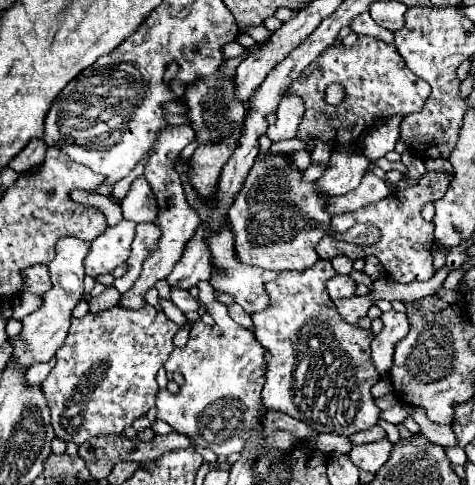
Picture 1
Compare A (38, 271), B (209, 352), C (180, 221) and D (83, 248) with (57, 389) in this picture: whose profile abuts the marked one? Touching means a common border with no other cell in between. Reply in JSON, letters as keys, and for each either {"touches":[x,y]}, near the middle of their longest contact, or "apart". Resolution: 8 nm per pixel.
{"A":"apart","B":{"touches":[169,356]},"C":{"touches":[131,308]},"D":{"touches":[65,336]}}

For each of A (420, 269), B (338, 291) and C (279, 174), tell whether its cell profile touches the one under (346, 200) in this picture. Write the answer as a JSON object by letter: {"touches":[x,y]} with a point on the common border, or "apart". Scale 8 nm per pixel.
{"A":{"touches":[362,205]},"B":"apart","C":{"touches":[325,208]}}

